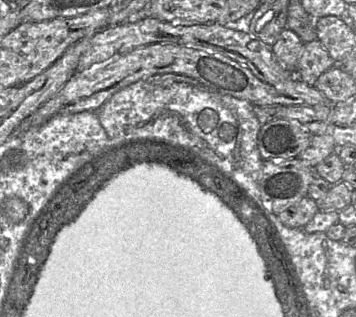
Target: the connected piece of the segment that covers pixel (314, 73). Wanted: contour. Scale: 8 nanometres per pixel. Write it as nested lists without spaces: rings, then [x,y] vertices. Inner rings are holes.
[[[315,39],[304,43],[303,53],[300,57],[296,76],[304,83],[314,86],[319,76],[334,66],[323,44]]]

